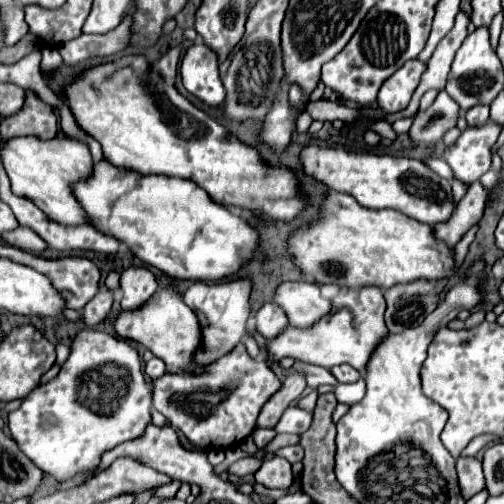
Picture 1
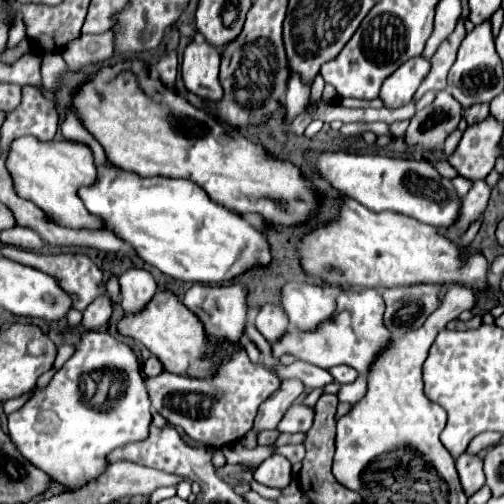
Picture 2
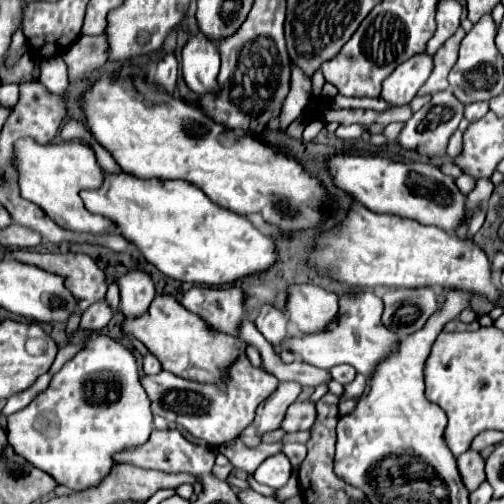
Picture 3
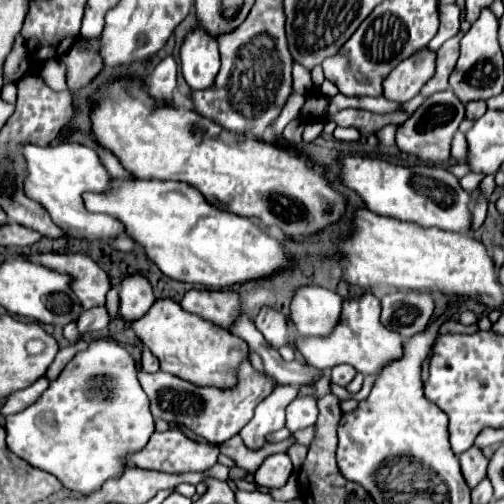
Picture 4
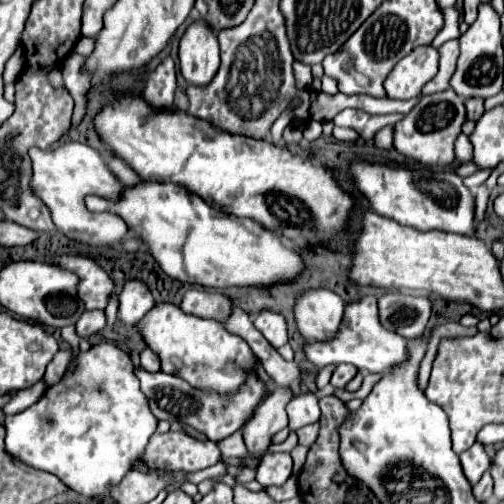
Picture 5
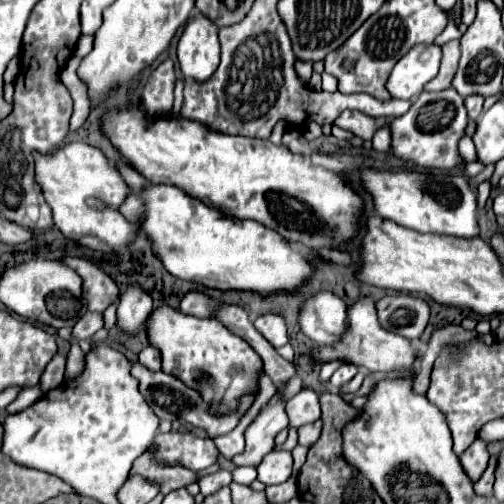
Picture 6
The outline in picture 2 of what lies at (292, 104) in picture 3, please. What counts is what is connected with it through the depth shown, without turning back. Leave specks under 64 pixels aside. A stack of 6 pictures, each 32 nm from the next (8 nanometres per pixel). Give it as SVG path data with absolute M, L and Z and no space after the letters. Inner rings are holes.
M292 76L288 82L288 92L286 92L286 110L288 110L288 122L292 122L298 114L302 114L308 106L310 98L310 88L300 82L298 76Z

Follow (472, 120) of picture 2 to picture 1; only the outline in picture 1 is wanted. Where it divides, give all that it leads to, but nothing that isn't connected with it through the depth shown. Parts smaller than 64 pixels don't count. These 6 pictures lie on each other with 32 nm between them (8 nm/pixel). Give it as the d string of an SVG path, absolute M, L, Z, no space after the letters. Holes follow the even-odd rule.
M476 106L466 112L468 126L482 126L488 120L488 106Z

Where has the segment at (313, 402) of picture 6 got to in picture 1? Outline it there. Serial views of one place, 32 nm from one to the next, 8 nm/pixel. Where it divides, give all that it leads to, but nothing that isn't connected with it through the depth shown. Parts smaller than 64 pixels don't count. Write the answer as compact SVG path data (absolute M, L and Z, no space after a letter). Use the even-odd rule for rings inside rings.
M292 406L292 408L288 408L288 410L282 414L282 418L278 420L278 424L276 424L274 430L276 430L278 434L280 434L280 432L302 434L302 432L308 430L310 422L312 422L312 414L300 410L298 406Z

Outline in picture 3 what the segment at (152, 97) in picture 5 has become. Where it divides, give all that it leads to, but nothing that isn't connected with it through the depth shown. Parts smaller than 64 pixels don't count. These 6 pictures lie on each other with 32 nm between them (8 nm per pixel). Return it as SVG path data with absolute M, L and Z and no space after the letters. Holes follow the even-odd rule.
M174 54L164 56L158 62L158 70L156 70L156 84L160 84L160 88L164 88L168 94L172 94L172 90L176 88L176 76L178 76L178 62Z

